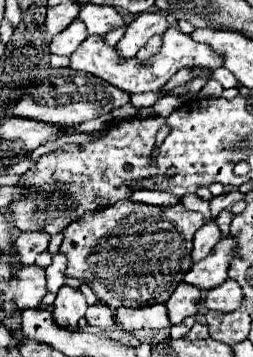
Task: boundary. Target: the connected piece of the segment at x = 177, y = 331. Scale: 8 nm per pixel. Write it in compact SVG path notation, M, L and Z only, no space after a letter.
M186 318L184 322L180 322L180 324L176 324L176 326L170 328L170 336L172 336L172 338L184 338L184 336L190 332L192 324L194 324L194 320L192 320L192 318Z

